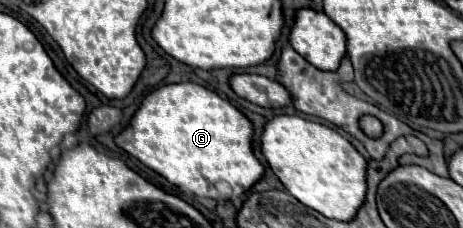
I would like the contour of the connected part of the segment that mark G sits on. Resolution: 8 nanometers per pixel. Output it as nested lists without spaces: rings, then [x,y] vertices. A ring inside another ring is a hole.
[[[192,82],[166,84],[150,92],[130,118],[128,126],[114,138],[114,142],[140,164],[160,174],[170,186],[178,188],[182,194],[192,194],[198,198],[238,198],[264,172],[264,166],[252,154],[252,124],[248,122],[248,118],[238,112],[230,102],[222,100],[216,92]]]

